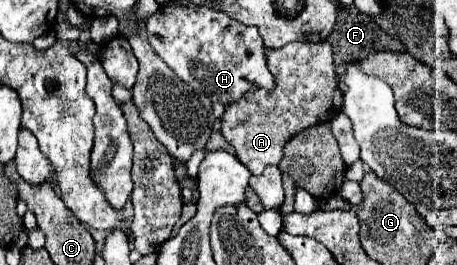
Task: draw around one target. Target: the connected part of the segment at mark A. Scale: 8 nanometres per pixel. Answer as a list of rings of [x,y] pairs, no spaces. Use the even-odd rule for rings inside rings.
[[[291,42],[279,50],[265,50],[269,70],[277,80],[275,90],[257,88],[241,102],[229,104],[223,114],[221,132],[235,146],[235,156],[251,170],[261,174],[265,166],[279,164],[285,142],[297,132],[333,120],[341,112],[343,94],[333,74],[333,52],[329,42]]]

